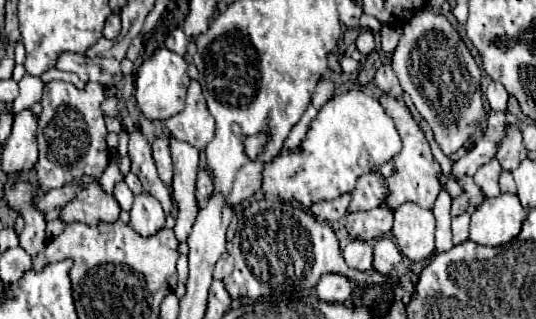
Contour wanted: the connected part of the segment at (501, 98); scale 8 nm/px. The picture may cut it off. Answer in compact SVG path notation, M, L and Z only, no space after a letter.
M491 81L489 87L487 87L487 101L491 105L493 111L499 111L499 109L507 109L507 99L509 99L509 93L505 91L505 87L501 83L495 83Z

